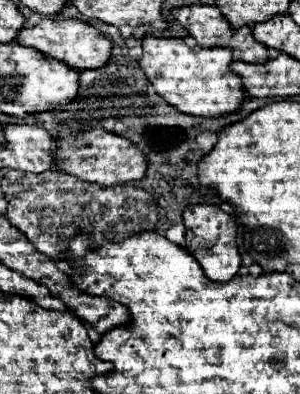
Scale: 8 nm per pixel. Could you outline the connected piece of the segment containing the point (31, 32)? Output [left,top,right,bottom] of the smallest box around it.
[18,18,112,70]

